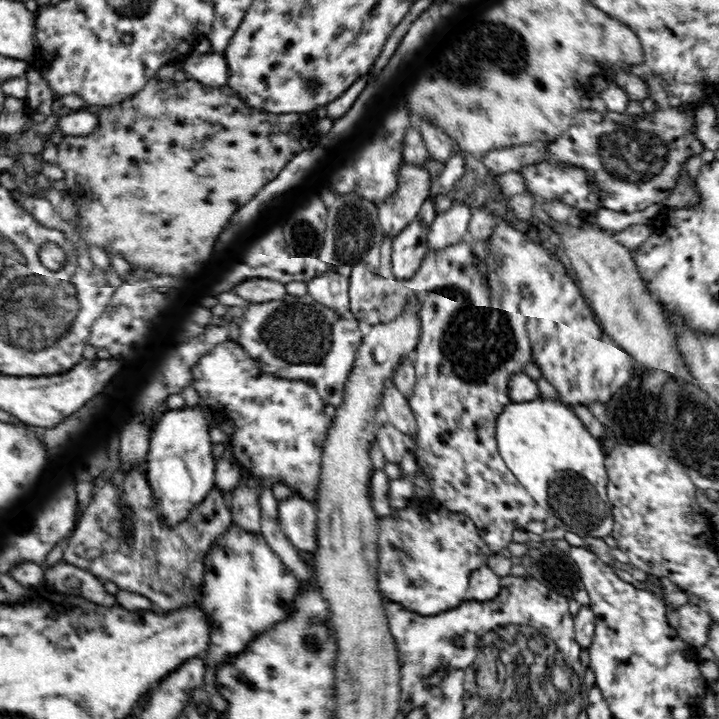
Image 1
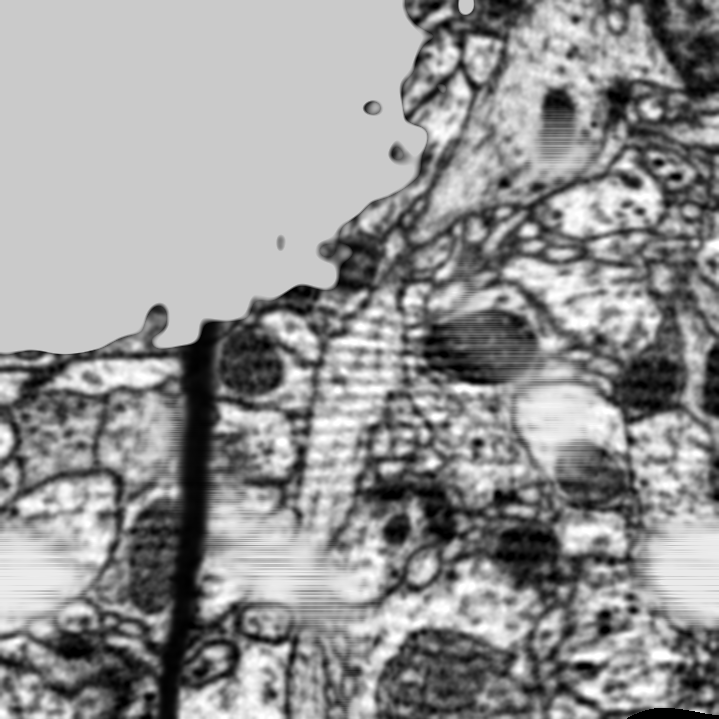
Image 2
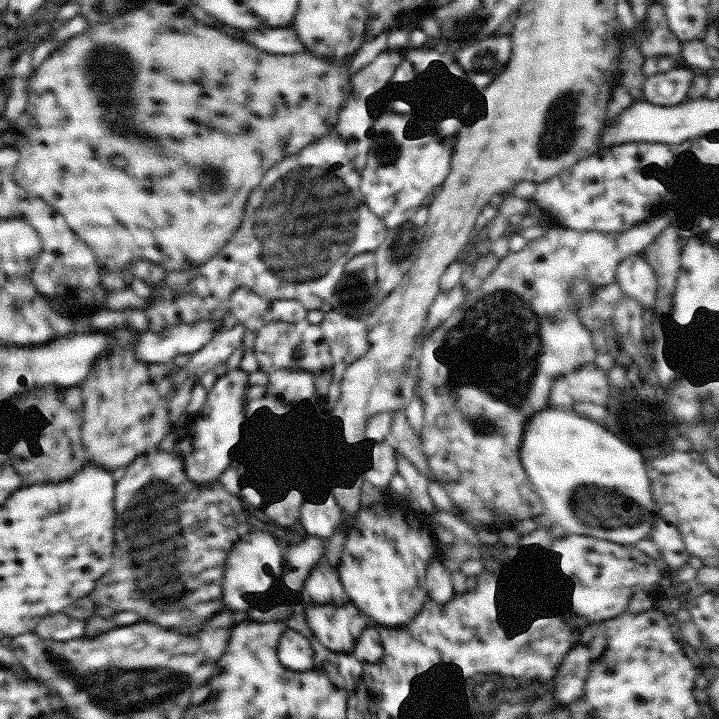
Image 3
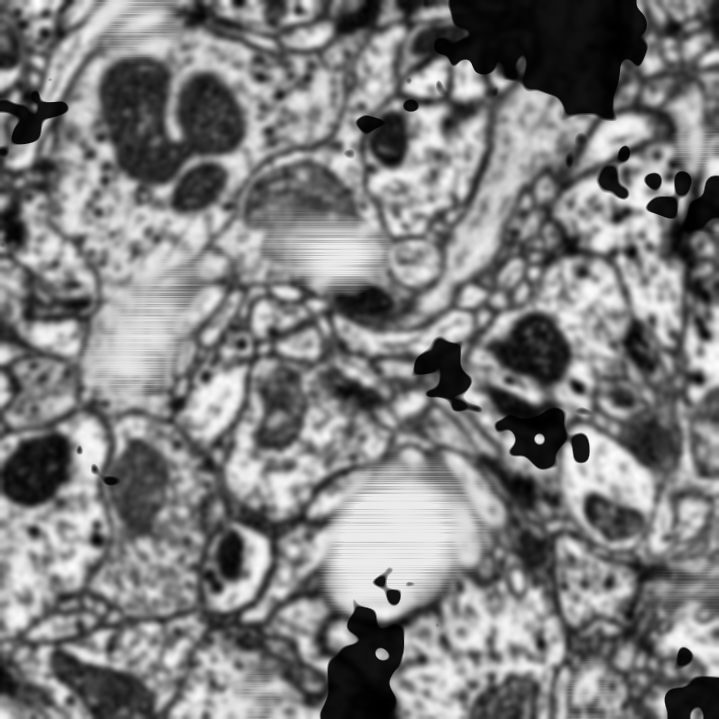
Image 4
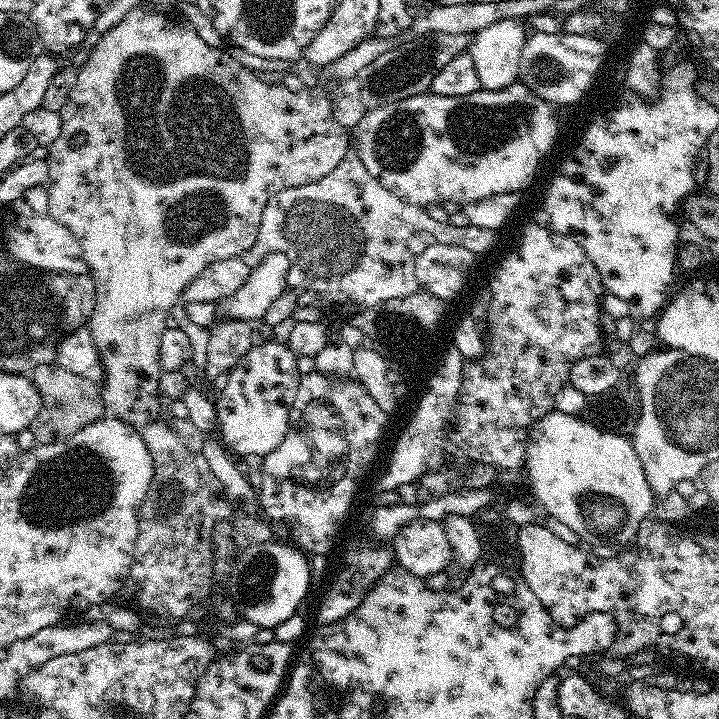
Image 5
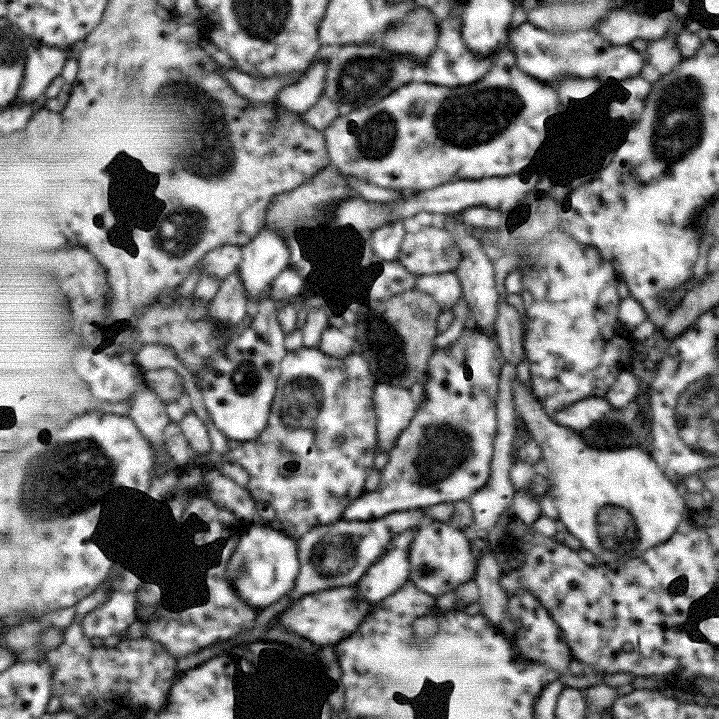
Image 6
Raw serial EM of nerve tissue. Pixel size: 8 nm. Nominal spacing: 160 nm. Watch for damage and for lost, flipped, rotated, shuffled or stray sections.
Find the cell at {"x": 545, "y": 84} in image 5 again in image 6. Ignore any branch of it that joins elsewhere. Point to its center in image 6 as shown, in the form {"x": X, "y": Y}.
{"x": 546, "y": 57}

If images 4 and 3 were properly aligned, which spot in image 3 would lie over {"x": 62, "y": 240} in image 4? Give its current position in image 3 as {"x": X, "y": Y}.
{"x": 35, "y": 206}

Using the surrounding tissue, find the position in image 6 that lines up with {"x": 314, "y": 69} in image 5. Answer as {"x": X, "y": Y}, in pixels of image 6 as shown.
{"x": 301, "y": 62}

